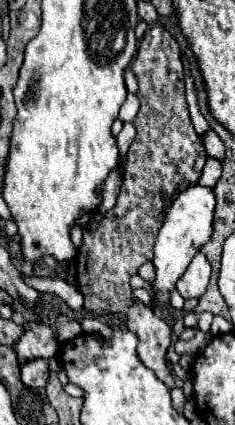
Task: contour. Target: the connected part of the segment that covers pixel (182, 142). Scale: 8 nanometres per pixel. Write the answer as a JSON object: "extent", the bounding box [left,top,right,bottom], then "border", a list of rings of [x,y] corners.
{"extent":[75,26,207,388],"border":[[[163,26],[149,28],[139,44],[139,50],[137,50],[137,56],[133,60],[131,68],[133,68],[137,82],[139,82],[137,96],[141,100],[139,114],[133,122],[137,128],[137,136],[127,152],[125,176],[123,176],[123,184],[121,184],[121,192],[119,192],[115,208],[105,214],[105,218],[101,220],[101,224],[97,226],[95,232],[87,232],[87,230],[83,232],[83,246],[79,248],[79,254],[75,258],[75,270],[77,270],[75,280],[77,280],[79,292],[85,298],[83,308],[95,316],[109,316],[109,314],[125,316],[127,330],[139,338],[139,348],[137,348],[139,360],[149,370],[153,370],[161,382],[165,382],[169,388],[173,388],[175,378],[173,378],[171,370],[167,372],[167,362],[165,362],[165,352],[171,346],[171,328],[151,308],[147,308],[141,300],[137,300],[133,296],[129,280],[133,274],[137,274],[141,264],[145,264],[153,258],[153,244],[155,244],[157,232],[161,228],[161,220],[165,220],[165,208],[169,208],[169,204],[173,202],[173,196],[177,196],[177,192],[181,192],[181,188],[189,188],[189,184],[199,182],[201,170],[207,160],[207,152],[205,152],[205,146],[191,124],[191,118],[189,118],[189,110],[187,110],[187,102],[185,102],[185,84],[183,84],[185,72],[183,72],[181,48],[179,48],[177,40]]]}

